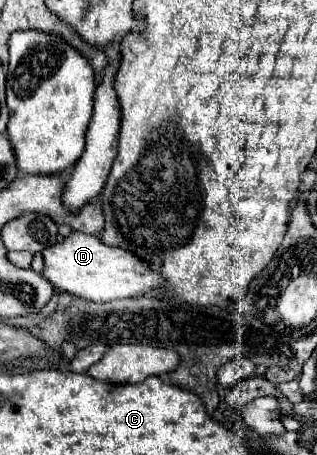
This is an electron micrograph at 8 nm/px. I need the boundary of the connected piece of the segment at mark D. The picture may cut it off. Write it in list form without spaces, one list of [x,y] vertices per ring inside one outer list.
[[[74,231],[64,241],[46,247],[42,251],[42,257],[44,257],[42,275],[46,275],[46,279],[56,291],[70,293],[74,297],[94,303],[138,297],[156,289],[162,283],[160,275],[152,271],[148,263],[134,257],[130,251],[108,247],[96,235],[86,235],[82,231]]]

